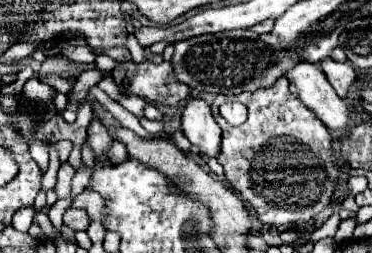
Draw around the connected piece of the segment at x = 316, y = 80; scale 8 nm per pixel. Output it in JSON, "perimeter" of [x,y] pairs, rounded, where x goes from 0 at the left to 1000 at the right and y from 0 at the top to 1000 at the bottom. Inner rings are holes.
{"perimeter":[[[804,245],[793,277],[766,292],[782,364],[847,443],[847,458],[895,522],[917,522],[938,498],[938,427],[911,387],[895,340],[879,324],[868,277],[847,253]]]}

